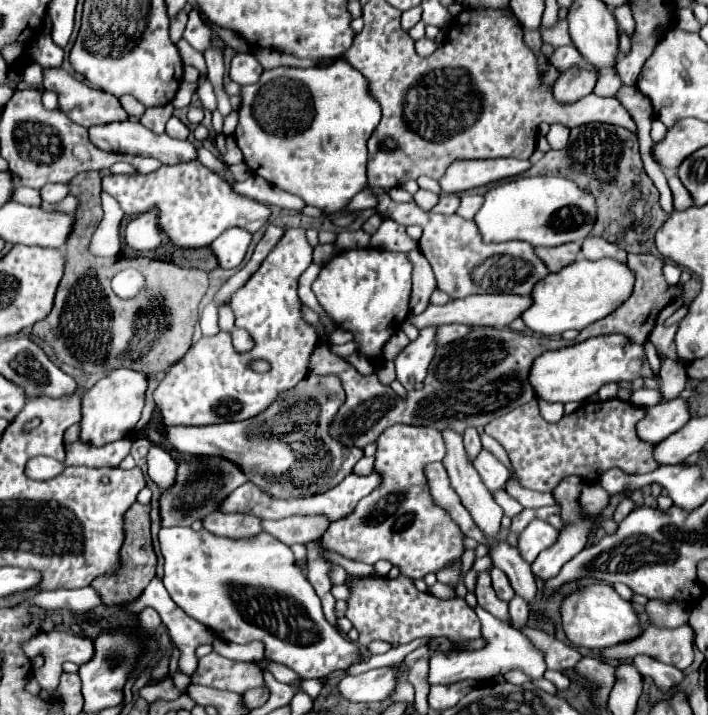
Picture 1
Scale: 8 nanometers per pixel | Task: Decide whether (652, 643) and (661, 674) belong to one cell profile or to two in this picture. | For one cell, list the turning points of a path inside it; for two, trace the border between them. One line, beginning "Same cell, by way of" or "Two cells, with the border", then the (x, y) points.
Two cells, with the border (632, 662), (635, 657), (649, 656), (657, 661), (661, 661), (661, 663), (674, 665), (677, 669), (684, 671)

